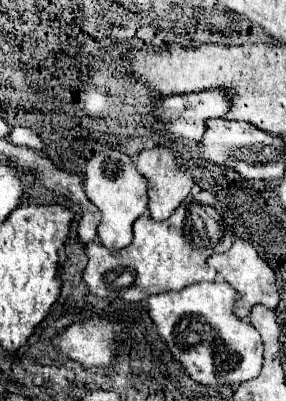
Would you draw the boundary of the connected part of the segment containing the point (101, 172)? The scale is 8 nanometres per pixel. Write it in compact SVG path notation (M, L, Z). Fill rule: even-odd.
M108 149L100 155L94 155L86 163L86 179L84 179L84 193L92 205L98 207L102 213L98 225L98 239L108 249L124 249L132 243L132 223L146 211L148 197L146 197L146 181L140 177L134 161L114 149Z

